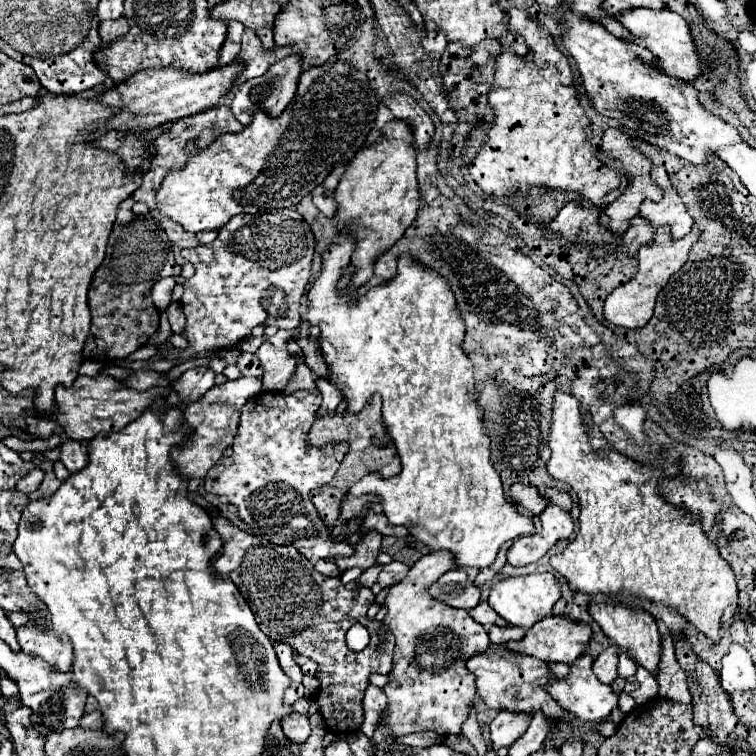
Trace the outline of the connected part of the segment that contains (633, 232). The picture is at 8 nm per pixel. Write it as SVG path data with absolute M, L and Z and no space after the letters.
M635 217L633 219L633 225L625 231L625 253L629 255L635 255L637 253L637 241L639 241L639 247L647 245L649 241L653 241L655 237L655 227L651 227L645 219L641 217Z

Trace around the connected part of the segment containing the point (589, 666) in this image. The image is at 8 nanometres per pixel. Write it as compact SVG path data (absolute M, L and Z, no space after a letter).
M581 655L575 663L569 665L569 675L565 679L557 679L553 683L545 685L547 693L555 697L555 701L569 713L577 715L583 721L603 721L609 717L611 709L617 707L617 693L613 693L613 689L605 683L601 683L597 679L597 675L593 673L593 657L591 655Z

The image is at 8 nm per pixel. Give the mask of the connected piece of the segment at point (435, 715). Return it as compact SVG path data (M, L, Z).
M435 551L435 553L423 555L409 569L407 577L389 589L389 595L385 599L387 617L383 623L385 623L385 629L389 629L395 635L397 645L395 645L395 653L393 653L393 661L395 661L393 671L389 675L393 681L383 687L387 693L387 699L389 699L389 709L385 709L381 713L381 721L385 723L385 727L389 729L389 733L393 737L409 735L415 731L435 731L439 735L449 735L449 733L459 735L461 725L467 719L469 707L477 693L475 677L465 667L465 661L469 657L473 657L475 653L483 653L487 647L491 647L491 643L487 639L487 631L481 623L467 617L465 609L453 609L449 605L443 605L429 593L429 587L449 569L457 569L453 553Z

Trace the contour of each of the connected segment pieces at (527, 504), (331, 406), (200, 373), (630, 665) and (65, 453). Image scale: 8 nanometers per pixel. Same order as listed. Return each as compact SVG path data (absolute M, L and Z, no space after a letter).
M515 483L515 485L511 487L509 495L513 497L513 501L515 501L515 503L519 503L521 507L525 507L525 509L533 511L535 515L543 513L543 509L549 505L549 499L541 497L541 495L539 495L539 491L537 491L535 487L531 487L531 485Z
M317 377L317 389L321 391L323 395L323 403L321 403L321 409L319 409L319 417L325 415L325 413L331 413L337 409L337 405L343 401L343 393L329 381L329 379L323 379L323 377Z
M195 367L195 369L185 371L173 383L173 387L181 395L181 399L185 403L189 403L189 401L195 401L197 397L201 397L201 393L205 393L207 389L211 389L213 383L215 383L215 371L213 369L209 369L209 367Z
M619 653L619 675L621 677L633 677L637 671L637 665L633 663L633 657L627 653Z
M67 439L67 441L61 443L59 447L61 447L59 459L63 461L63 465L65 465L71 473L81 471L81 469L89 463L89 457L87 457L87 441Z

